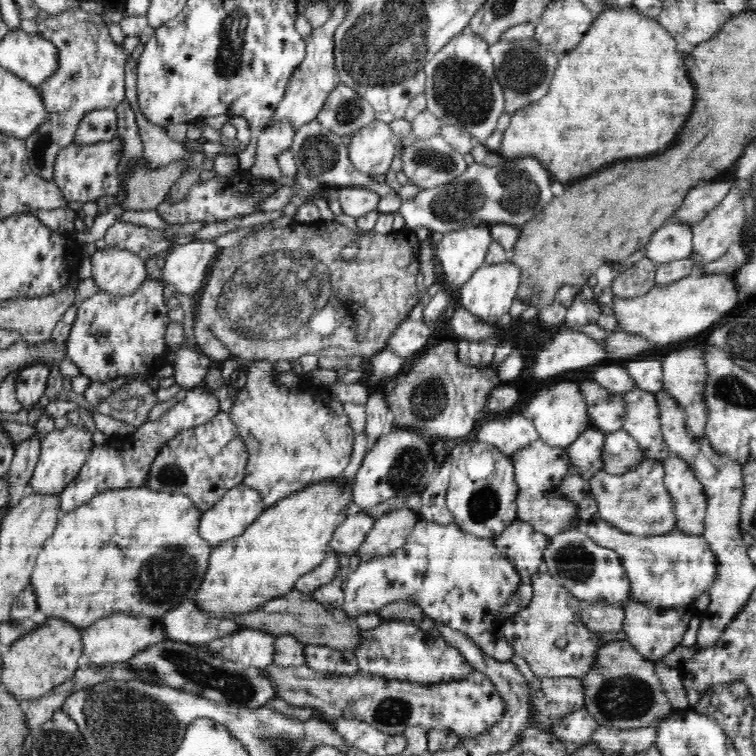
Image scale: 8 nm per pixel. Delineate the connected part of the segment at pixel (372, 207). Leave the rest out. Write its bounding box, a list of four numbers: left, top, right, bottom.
[338,187,381,218]

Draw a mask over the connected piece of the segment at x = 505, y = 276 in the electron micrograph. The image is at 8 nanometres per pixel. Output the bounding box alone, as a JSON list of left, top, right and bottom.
[457,260,521,327]

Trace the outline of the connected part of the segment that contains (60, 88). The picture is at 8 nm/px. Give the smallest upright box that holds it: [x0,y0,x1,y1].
[25,6,138,180]

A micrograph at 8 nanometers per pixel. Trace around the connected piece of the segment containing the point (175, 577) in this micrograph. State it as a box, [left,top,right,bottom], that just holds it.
[29,487,212,630]

